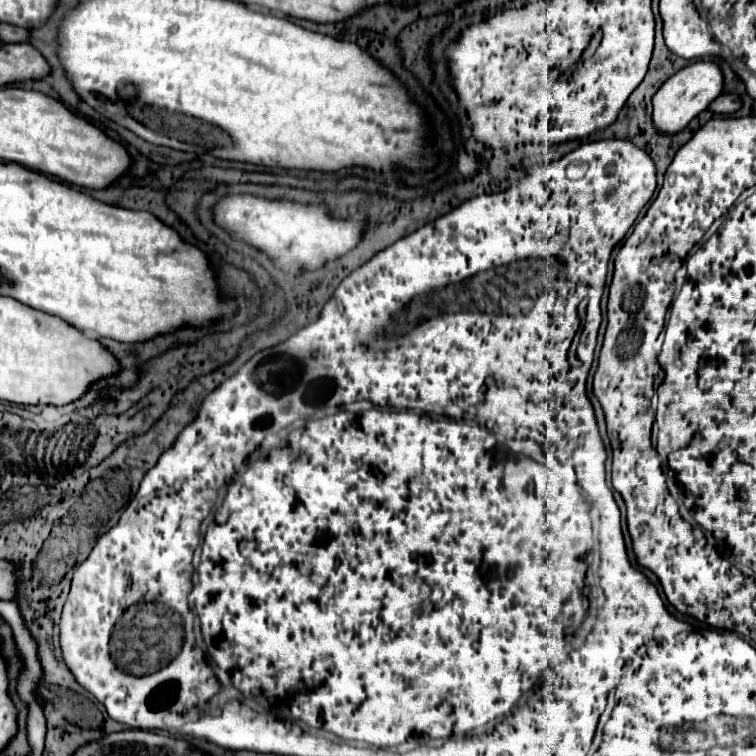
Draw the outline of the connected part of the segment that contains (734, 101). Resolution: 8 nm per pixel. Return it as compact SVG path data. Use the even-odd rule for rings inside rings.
M723 93L709 105L709 111L715 115L727 115L727 113L735 113L739 107L741 107L741 101L735 95Z

